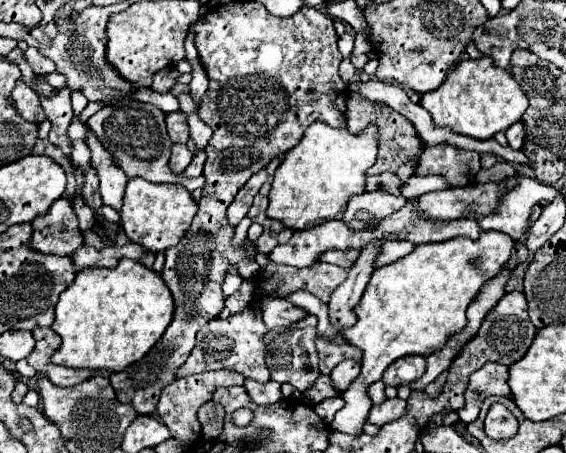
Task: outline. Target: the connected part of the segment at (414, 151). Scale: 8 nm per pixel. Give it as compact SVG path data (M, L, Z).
M352 93L348 97L348 129L354 135L360 135L368 125L376 125L378 127L378 159L376 163L370 167L370 171L366 171L368 175L380 175L380 173L396 173L402 181L406 181L408 177L414 175L414 167L418 165L420 153L424 151L424 143L418 137L414 125L404 119L404 115L396 113L394 109L390 109L388 105L378 105L358 93Z

